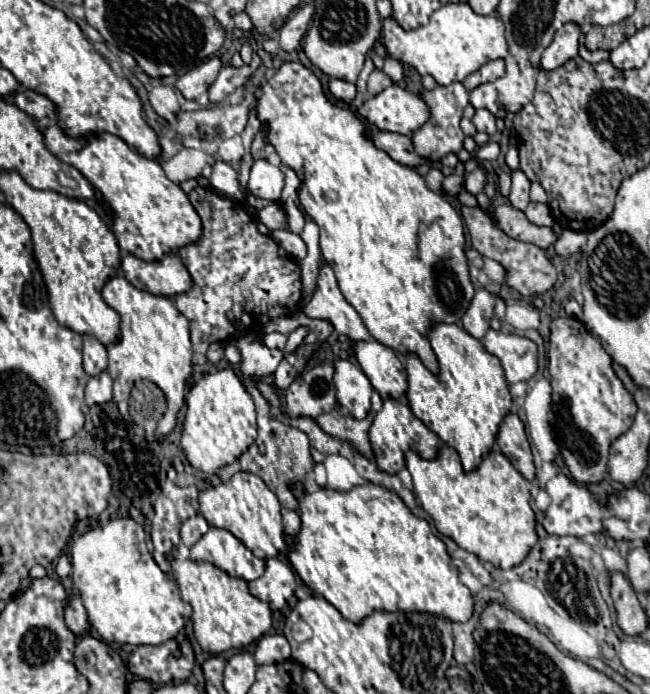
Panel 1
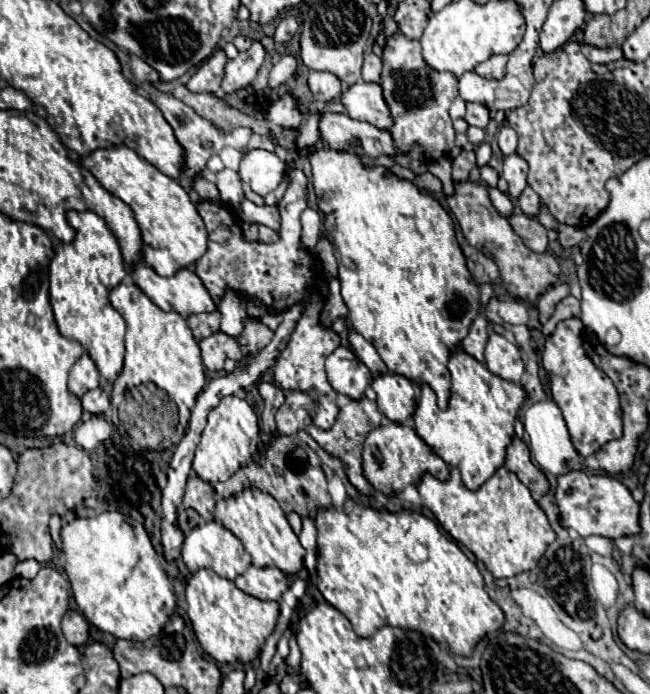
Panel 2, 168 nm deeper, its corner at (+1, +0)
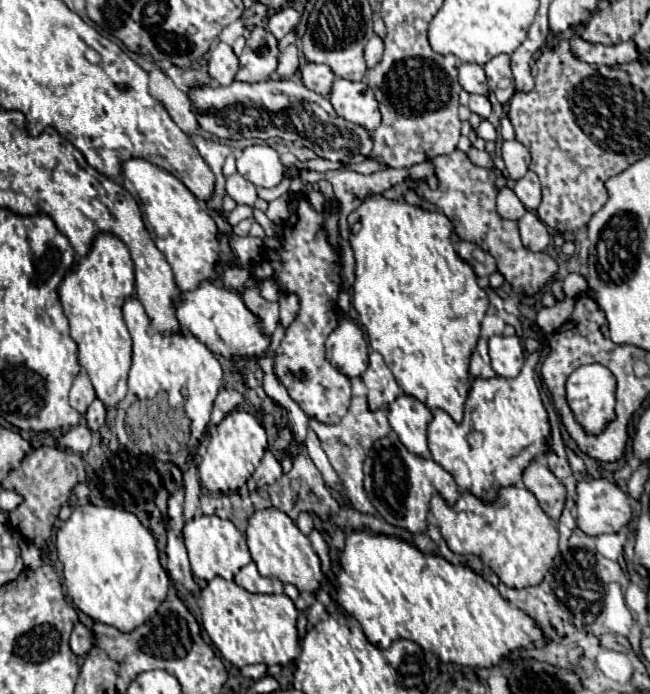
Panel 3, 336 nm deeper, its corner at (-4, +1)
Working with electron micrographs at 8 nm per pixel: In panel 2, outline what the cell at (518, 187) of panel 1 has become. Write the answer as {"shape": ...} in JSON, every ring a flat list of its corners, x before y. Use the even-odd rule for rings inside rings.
{"shape":[[510,155,504,157,504,179,508,181,508,195,512,199,518,199,520,193,526,189,526,173,528,173,528,165,522,157,518,155]]}

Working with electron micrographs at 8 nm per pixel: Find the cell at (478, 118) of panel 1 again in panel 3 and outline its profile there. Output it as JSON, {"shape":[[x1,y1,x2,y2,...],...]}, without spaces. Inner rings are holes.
{"shape":[[473,94,469,98,469,108,471,112,479,114,481,118,489,118,491,116,491,102,487,96,481,96,481,94]]}

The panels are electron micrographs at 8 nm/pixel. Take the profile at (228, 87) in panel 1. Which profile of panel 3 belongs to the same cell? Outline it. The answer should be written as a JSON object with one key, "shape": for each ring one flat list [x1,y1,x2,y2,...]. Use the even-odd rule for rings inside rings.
{"shape":[[253,28,247,46,239,56,239,72,235,80,261,82,267,80,279,64,279,42,265,28]]}

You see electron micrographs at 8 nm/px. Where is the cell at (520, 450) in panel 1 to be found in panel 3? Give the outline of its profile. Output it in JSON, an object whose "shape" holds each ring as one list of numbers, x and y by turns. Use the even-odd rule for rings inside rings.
{"shape":[[533,460,523,472,523,484,537,498,543,512,557,522,565,506,565,486,553,476,553,472,545,464]]}

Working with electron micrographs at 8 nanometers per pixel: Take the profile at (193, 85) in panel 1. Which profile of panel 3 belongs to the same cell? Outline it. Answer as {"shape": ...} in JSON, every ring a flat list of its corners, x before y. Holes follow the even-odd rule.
{"shape":[[219,42,209,58,209,74,213,80,217,80,219,84,227,86,233,82,235,74,239,68,239,60,233,52,233,48,225,42]]}

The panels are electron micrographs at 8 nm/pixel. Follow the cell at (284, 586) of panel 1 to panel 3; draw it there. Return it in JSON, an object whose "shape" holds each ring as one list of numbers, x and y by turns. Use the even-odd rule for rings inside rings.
{"shape":[[249,562,247,566,243,566,239,570,239,574,235,576,235,582,241,588,245,588,249,592,255,592,255,594,281,594,283,592,283,584,279,580,261,576,255,562]]}

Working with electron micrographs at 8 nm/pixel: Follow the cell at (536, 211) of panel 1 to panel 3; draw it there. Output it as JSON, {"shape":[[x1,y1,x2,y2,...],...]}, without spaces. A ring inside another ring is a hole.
{"shape":[[531,170,519,178,513,186,513,192,517,194,517,198,525,204,527,210,535,210,541,202,541,186,539,186,539,178,537,174,533,174]]}

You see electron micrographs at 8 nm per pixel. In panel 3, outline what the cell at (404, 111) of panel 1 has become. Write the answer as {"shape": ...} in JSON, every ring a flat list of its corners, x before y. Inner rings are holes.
{"shape":[[335,78,329,102,333,104,337,116,359,124,369,132,373,132,381,124,381,112,375,94,365,82]]}

